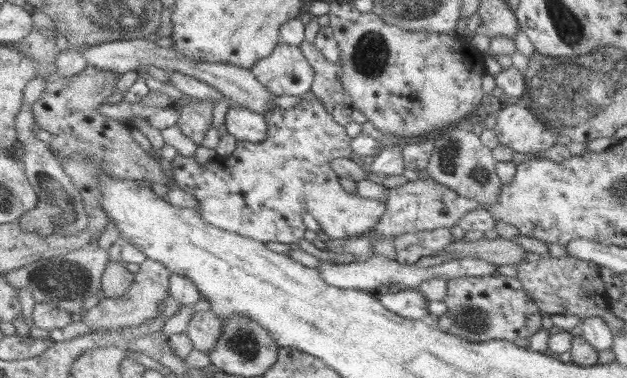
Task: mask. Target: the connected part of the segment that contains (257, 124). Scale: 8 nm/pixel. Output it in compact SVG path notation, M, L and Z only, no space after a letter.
M233 104L228 111L225 125L238 141L263 143L269 139L270 128L266 117L247 107Z

